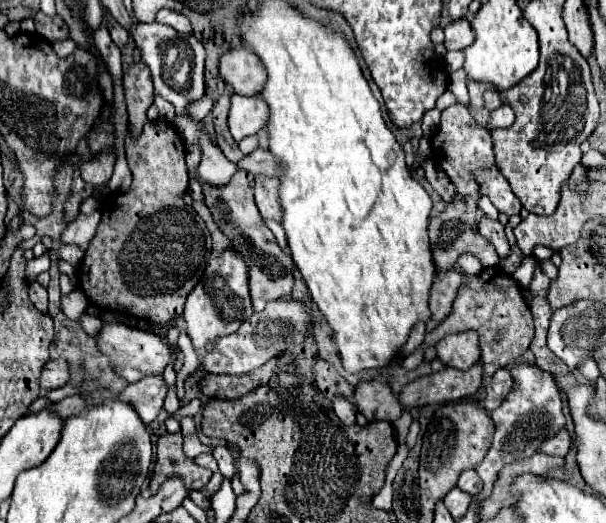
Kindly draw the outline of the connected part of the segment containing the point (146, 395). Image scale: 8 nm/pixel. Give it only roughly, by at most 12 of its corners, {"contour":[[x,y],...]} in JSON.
{"contour":[[160,375],[130,383],[118,401],[134,405],[144,425],[164,405]]}

